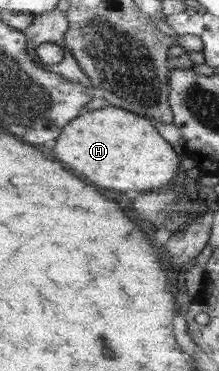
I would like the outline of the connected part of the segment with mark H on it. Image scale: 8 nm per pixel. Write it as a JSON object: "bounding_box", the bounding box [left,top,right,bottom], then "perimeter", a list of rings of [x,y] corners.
{"bounding_box":[54,104,180,192],"perimeter":[[[112,104],[82,112],[65,126],[54,152],[76,174],[82,174],[98,186],[122,192],[162,188],[172,178],[177,181],[180,166],[174,146],[162,138],[150,120]]]}

